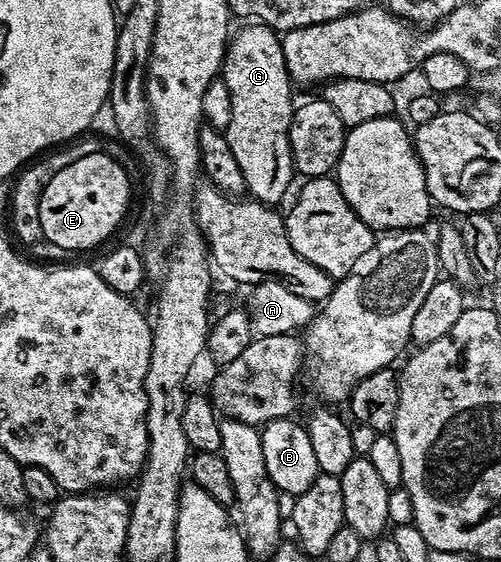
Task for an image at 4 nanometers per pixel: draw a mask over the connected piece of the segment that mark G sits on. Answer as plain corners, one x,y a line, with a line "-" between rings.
252,22
240,33
231,37
224,54
222,79
226,82
226,90
230,90
230,126
226,130
228,145
234,154
234,162
238,162
238,170
242,170
242,178
247,195
259,200
267,206
279,205
284,191
292,184
294,169
290,154
290,122
294,111
292,91
294,85
286,70
284,45
281,37
273,29
259,22

